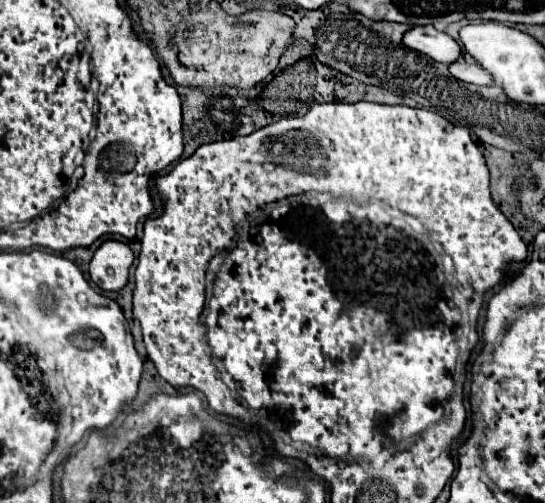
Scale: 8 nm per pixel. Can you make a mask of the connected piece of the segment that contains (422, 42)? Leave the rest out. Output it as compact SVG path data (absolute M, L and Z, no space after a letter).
M431 25L411 29L407 33L407 37L403 37L403 43L407 47L431 57L433 61L439 61L439 63L445 63L445 65L459 61L461 55L463 55L457 41L453 41L447 33L441 33Z

